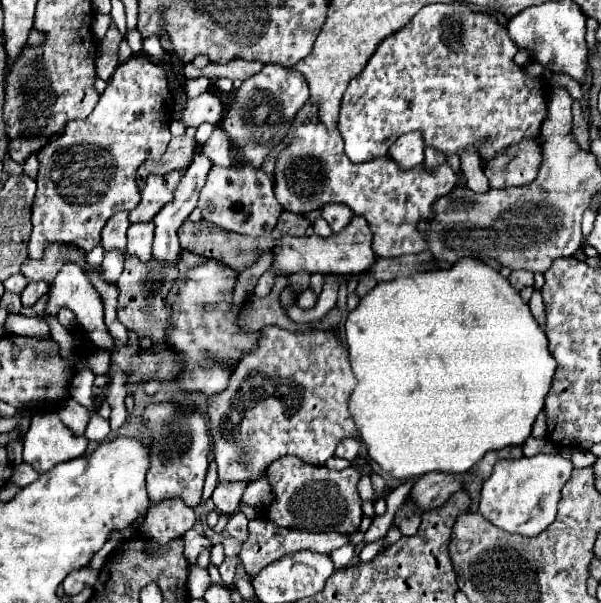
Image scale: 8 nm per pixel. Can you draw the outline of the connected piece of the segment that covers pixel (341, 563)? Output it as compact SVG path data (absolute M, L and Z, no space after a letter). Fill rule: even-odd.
M348 543L348 545L342 545L340 549L336 549L330 557L332 557L332 561L334 561L336 569L342 569L342 567L346 567L346 565L352 561L354 553L356 553L356 545Z

